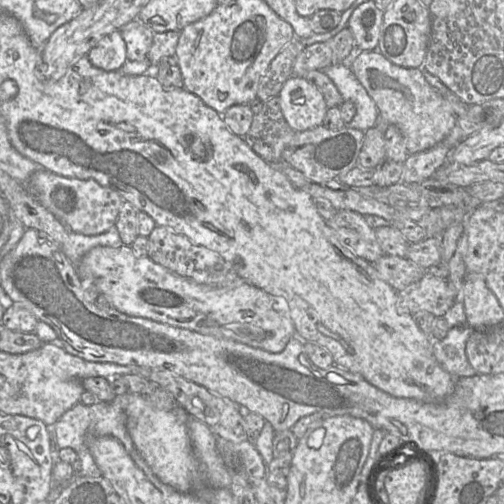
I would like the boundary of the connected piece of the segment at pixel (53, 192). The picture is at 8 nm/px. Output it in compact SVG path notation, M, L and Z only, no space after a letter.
M46 169L37 170L24 186L69 230L83 235L98 235L115 226L123 203L122 197L115 190L104 187L93 179L69 178Z

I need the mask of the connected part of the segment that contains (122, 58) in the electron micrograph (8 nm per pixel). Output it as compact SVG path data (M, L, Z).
M119 31L102 38L87 54L94 67L118 71L127 61L126 44Z

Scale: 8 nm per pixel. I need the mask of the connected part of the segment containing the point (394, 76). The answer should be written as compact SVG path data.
M377 50L358 51L346 64L373 99L382 118L400 129L409 154L435 146L455 126L454 110L443 95L427 82L422 69L398 66Z

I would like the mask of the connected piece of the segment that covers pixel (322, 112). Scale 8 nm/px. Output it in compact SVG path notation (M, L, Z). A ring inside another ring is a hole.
M301 76L290 77L278 94L288 125L302 132L323 123L328 107L320 90Z

